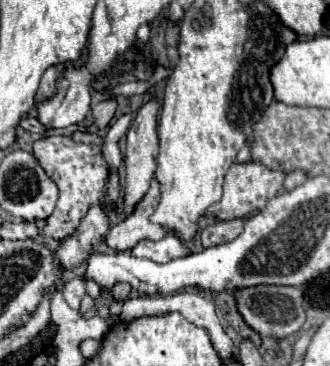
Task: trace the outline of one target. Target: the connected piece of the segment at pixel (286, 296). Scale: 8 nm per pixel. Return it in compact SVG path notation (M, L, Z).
M262 284L262 286L236 290L234 298L236 298L236 308L238 308L240 316L244 318L244 322L264 338L284 340L284 338L296 334L306 322L306 314L304 314L304 308L302 308L304 294L302 294L300 288Z

